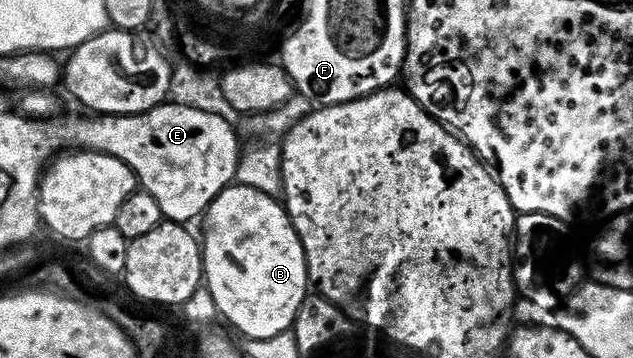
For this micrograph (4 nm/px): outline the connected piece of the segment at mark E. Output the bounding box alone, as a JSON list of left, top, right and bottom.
[83,102,242,222]

